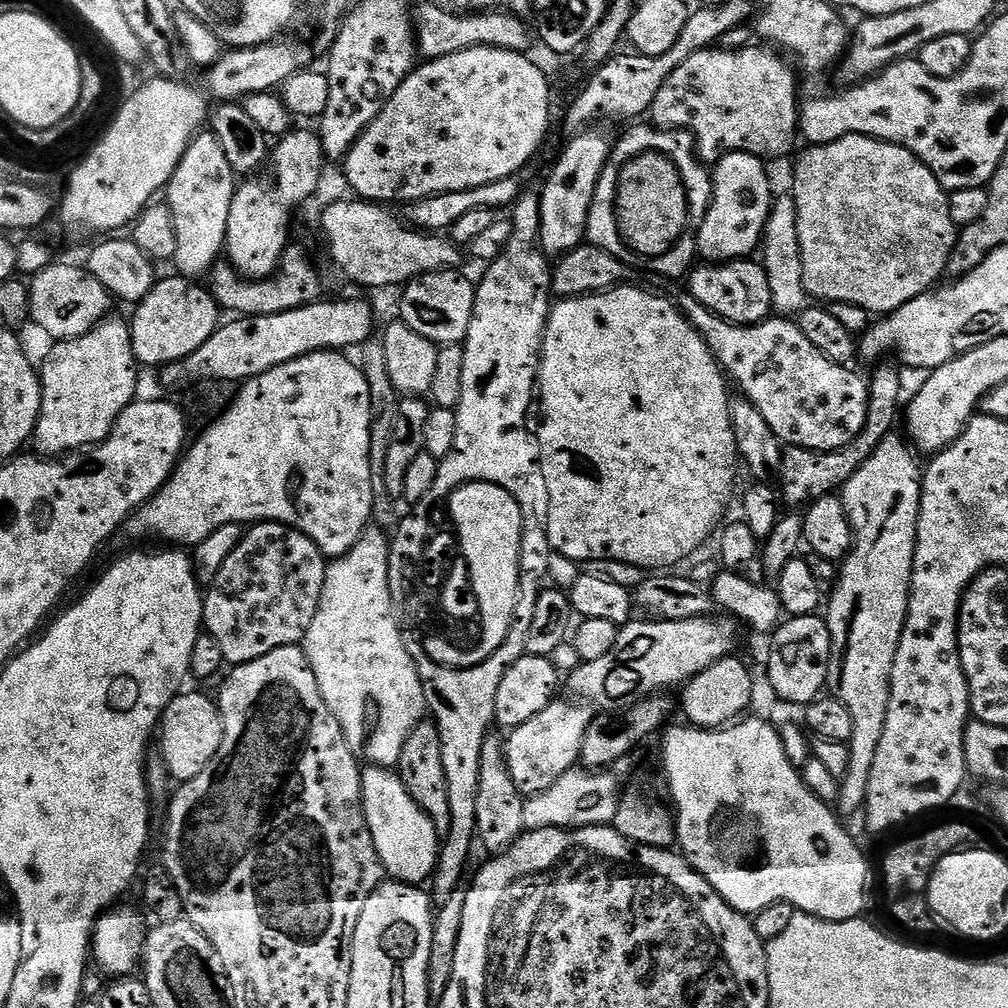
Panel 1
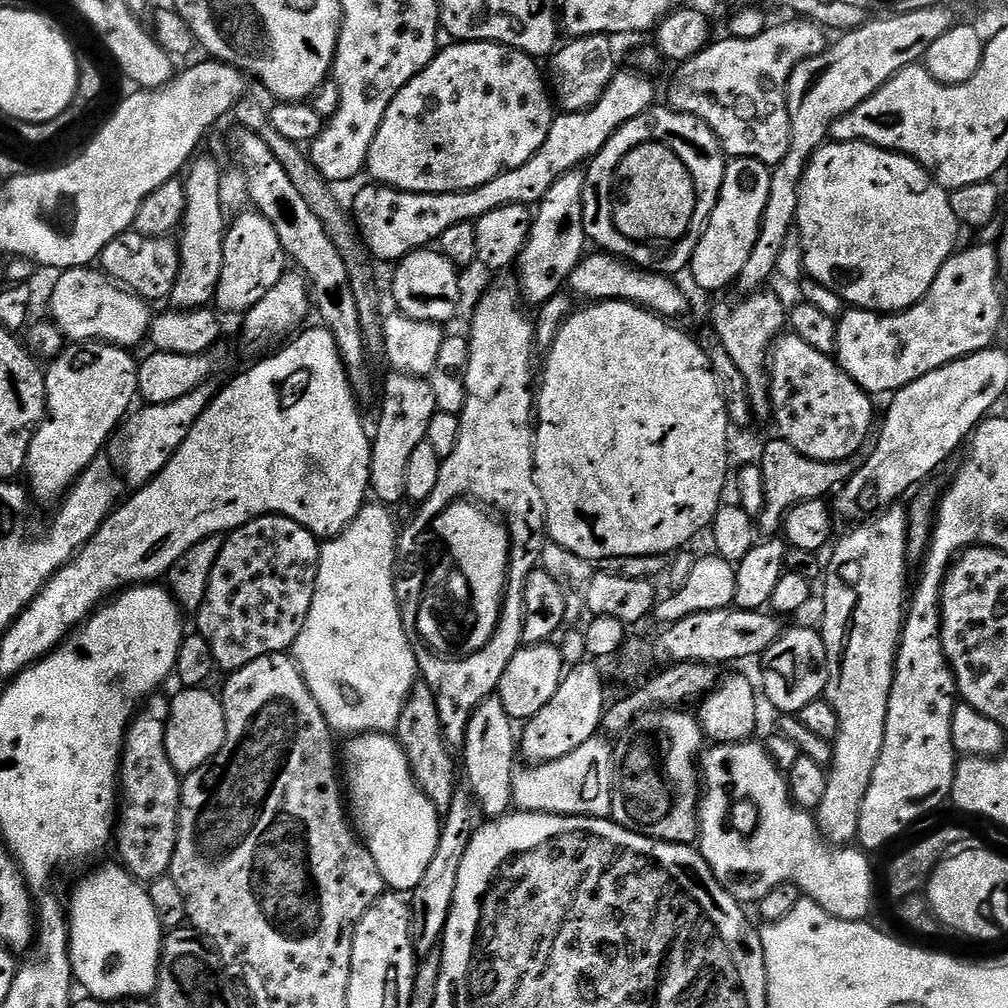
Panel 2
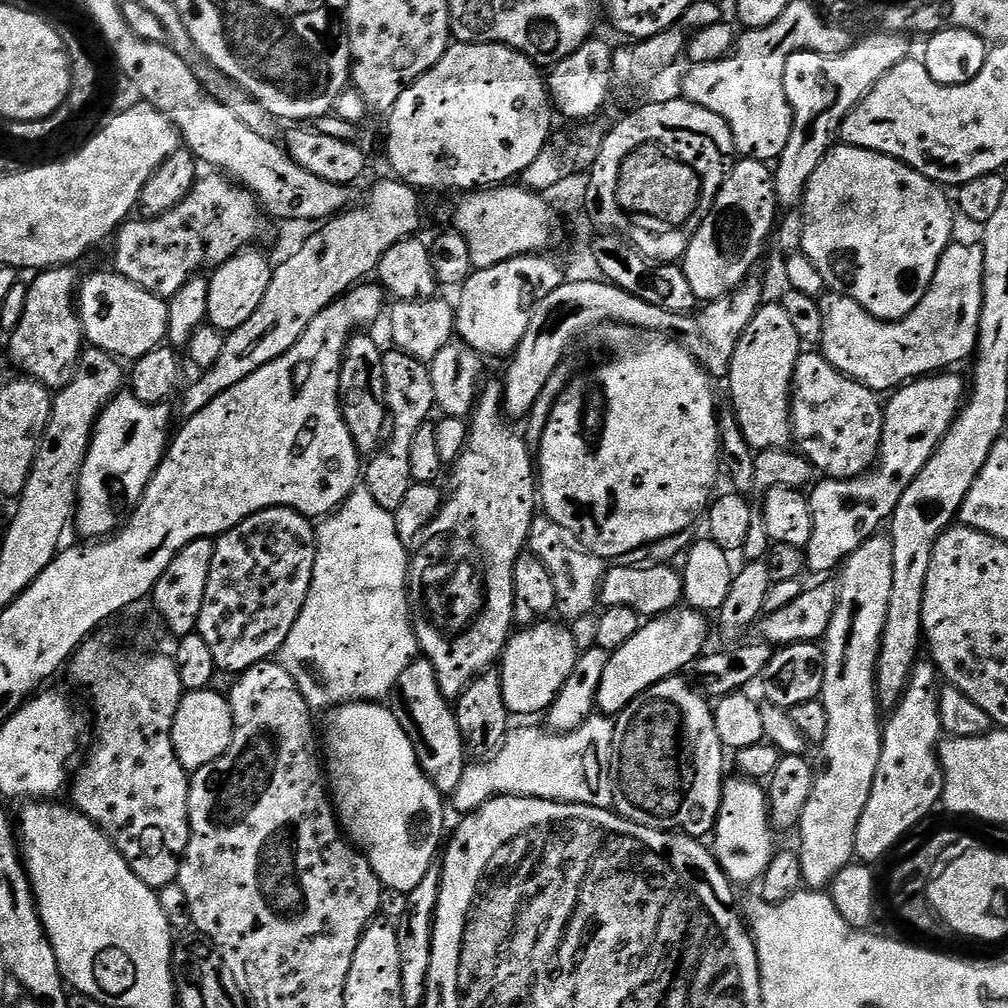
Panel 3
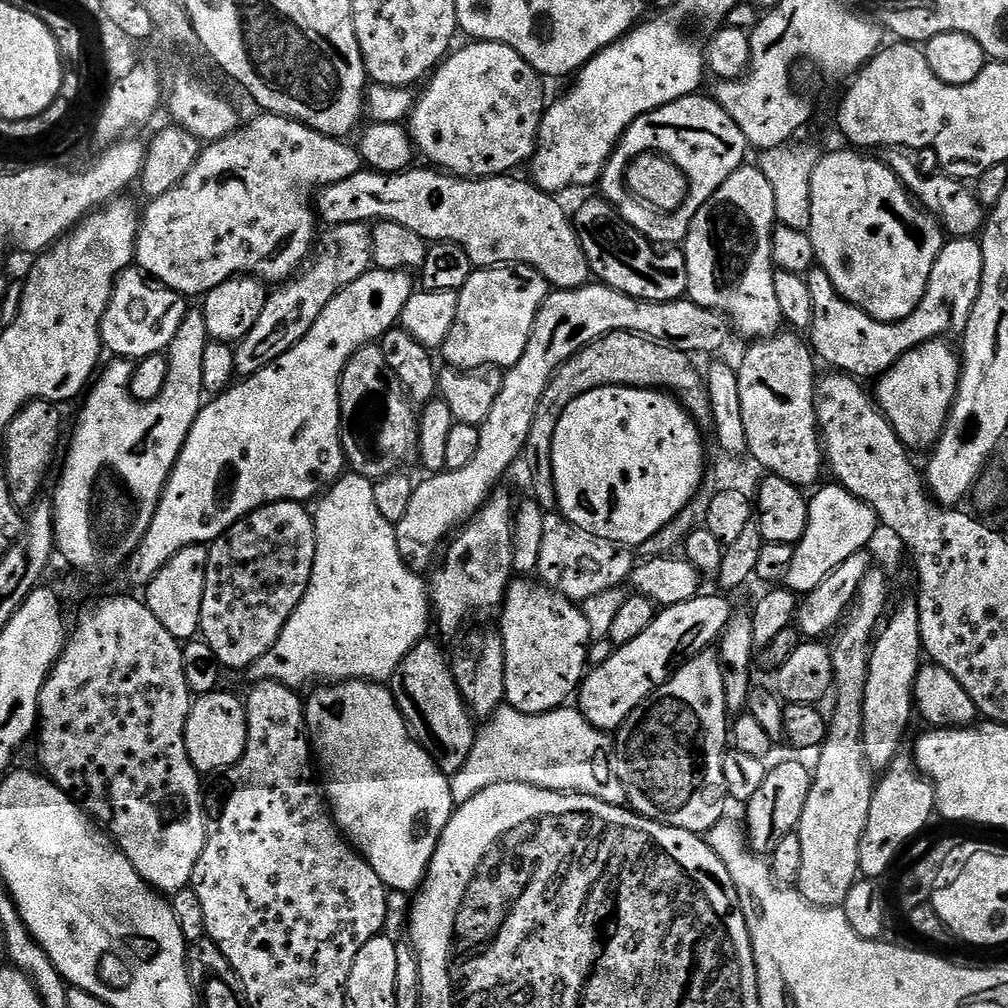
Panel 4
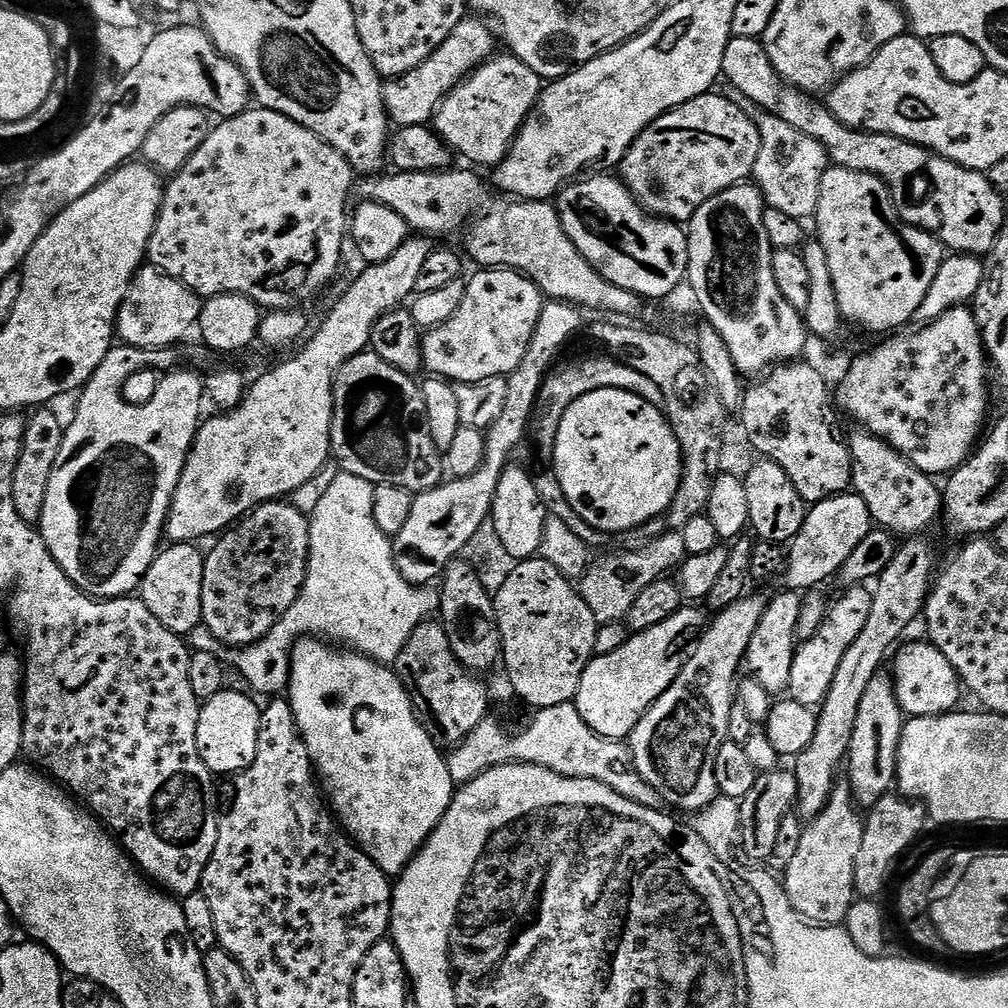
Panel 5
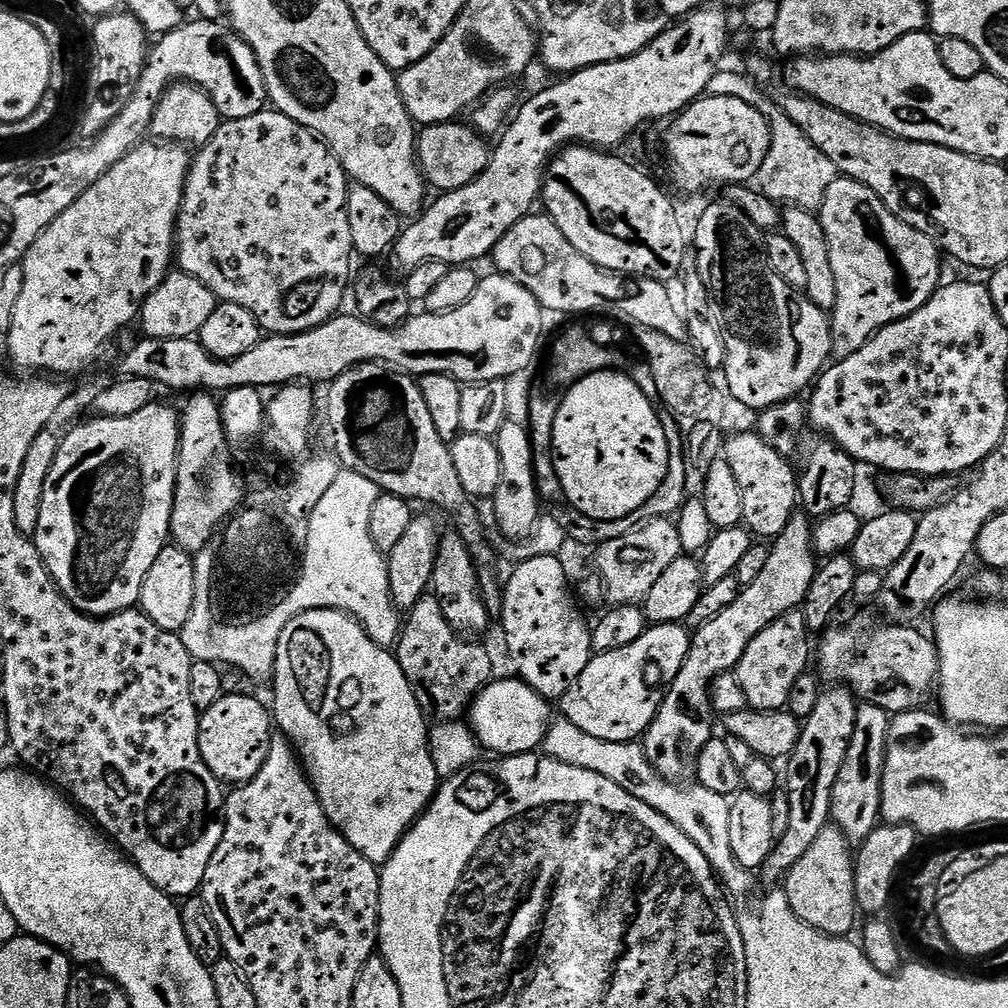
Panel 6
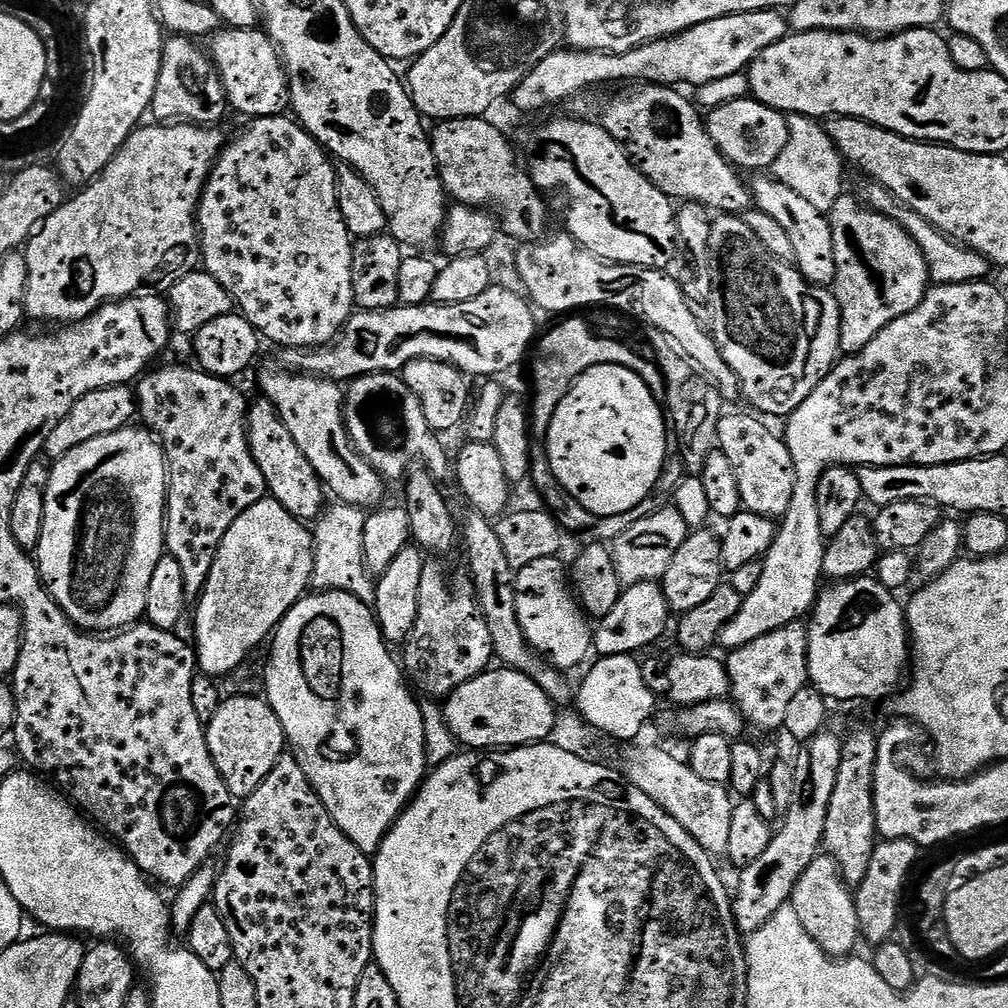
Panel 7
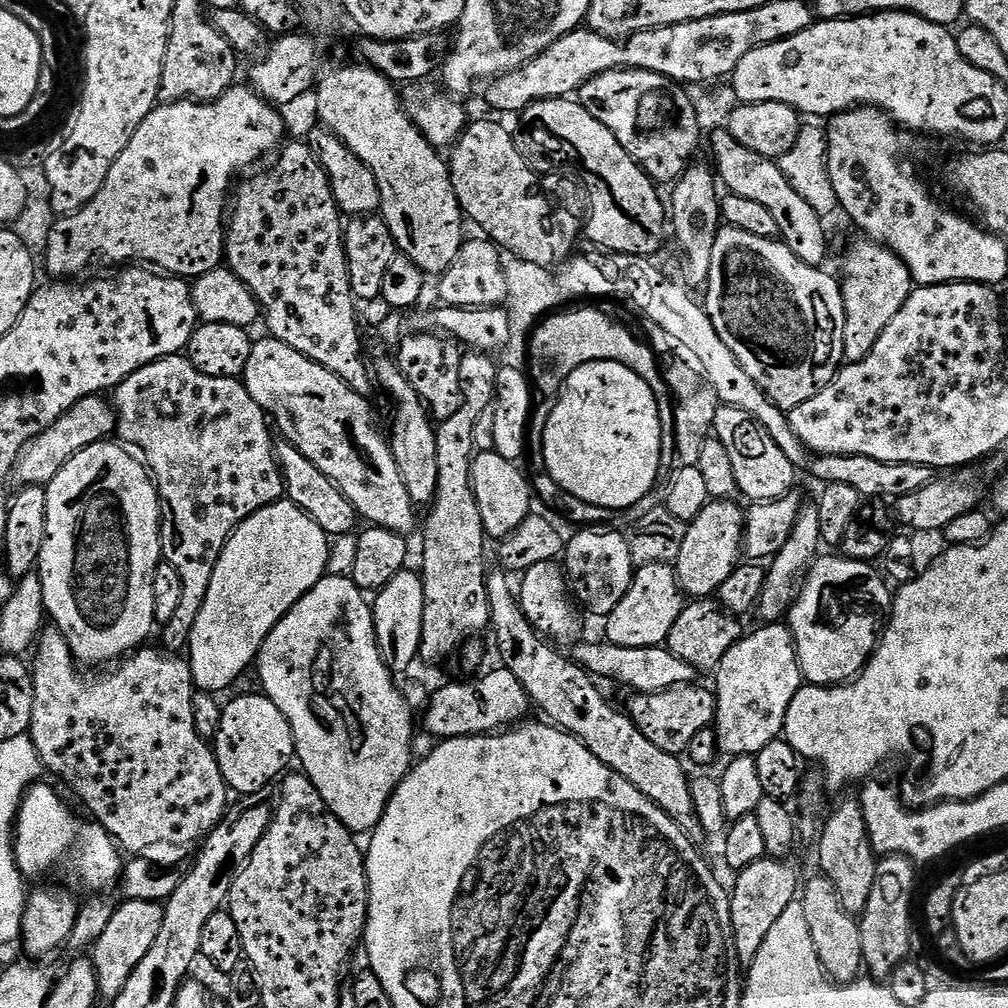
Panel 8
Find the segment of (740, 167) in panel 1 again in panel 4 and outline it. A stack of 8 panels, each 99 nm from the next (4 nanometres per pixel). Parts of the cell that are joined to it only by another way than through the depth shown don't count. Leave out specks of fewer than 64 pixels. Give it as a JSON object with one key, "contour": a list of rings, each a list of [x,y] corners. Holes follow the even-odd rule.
{"contour":[[[741,166],[738,170],[734,170],[734,174],[730,174],[730,178],[726,178],[726,182],[722,182],[722,186],[718,186],[718,190],[710,198],[710,202],[706,202],[706,206],[702,206],[702,210],[698,210],[698,214],[694,214],[694,222],[690,226],[688,236],[684,239],[682,251],[686,258],[686,270],[688,271],[688,296],[698,306],[709,308],[715,312],[720,312],[728,317],[731,327],[736,328],[745,336],[745,341],[755,342],[757,340],[765,340],[767,336],[774,336],[781,331],[782,321],[780,311],[778,310],[778,297],[774,295],[774,278],[776,272],[772,267],[772,255],[770,254],[770,242],[772,241],[772,230],[776,227],[778,221],[776,219],[776,207],[774,206],[774,190],[770,187],[770,181],[766,178],[766,174],[762,174],[759,166]]]}

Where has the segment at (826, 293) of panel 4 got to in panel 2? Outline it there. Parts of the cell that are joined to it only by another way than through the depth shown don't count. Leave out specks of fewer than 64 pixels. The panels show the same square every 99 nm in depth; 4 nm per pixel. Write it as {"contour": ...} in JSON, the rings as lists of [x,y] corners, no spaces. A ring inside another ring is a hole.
{"contour":[[[976,242],[973,248],[961,247],[938,270],[938,278],[913,308],[904,312],[881,314],[864,308],[849,307],[836,321],[836,351],[834,359],[842,371],[850,374],[864,392],[895,394],[910,382],[938,370],[963,356],[993,347],[996,331],[1004,320],[1004,300],[1000,297],[1000,257],[997,249],[988,242]]]}

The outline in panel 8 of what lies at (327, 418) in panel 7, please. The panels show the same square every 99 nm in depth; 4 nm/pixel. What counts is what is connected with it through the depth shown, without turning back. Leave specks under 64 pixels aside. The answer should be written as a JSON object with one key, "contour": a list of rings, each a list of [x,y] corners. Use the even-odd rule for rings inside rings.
{"contour":[[[257,339],[253,343],[250,362],[246,362],[246,370],[242,377],[242,383],[247,388],[250,398],[258,402],[258,406],[271,417],[277,429],[280,427],[284,431],[283,439],[302,454],[306,454],[306,458],[310,458],[310,462],[314,462],[314,466],[318,466],[318,470],[322,470],[322,474],[326,474],[326,478],[330,478],[338,486],[338,490],[346,494],[361,521],[368,520],[364,522],[377,528],[405,534],[412,534],[415,528],[417,531],[417,505],[413,504],[410,493],[402,482],[402,474],[398,474],[398,462],[394,462],[391,443],[386,439],[385,433],[383,436],[376,429],[376,424],[372,421],[369,401],[359,396],[350,386],[346,386],[342,378],[318,366],[318,362],[286,346],[286,342],[263,339]]]}

